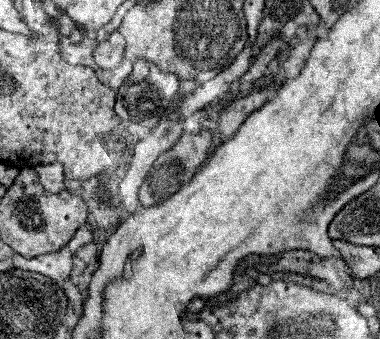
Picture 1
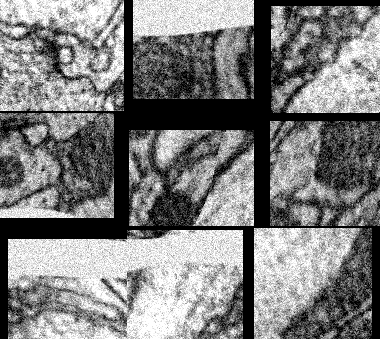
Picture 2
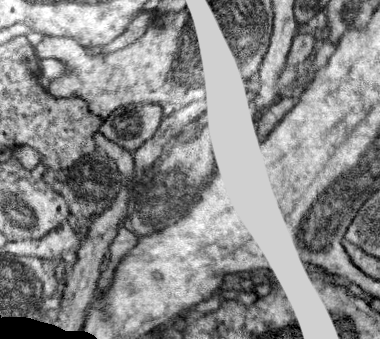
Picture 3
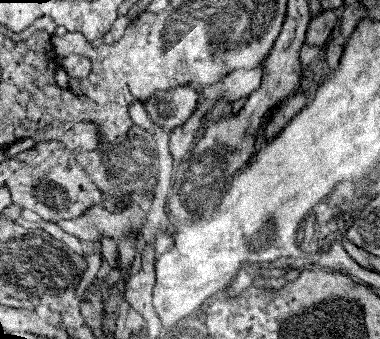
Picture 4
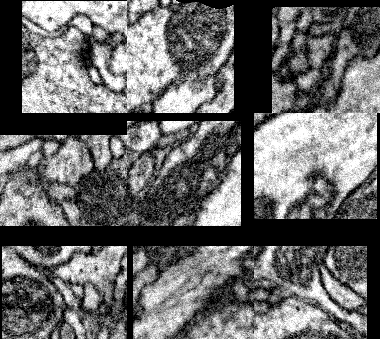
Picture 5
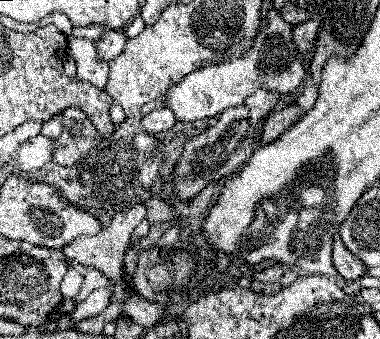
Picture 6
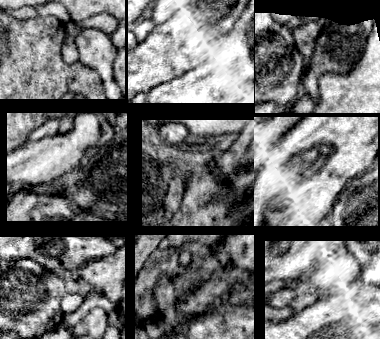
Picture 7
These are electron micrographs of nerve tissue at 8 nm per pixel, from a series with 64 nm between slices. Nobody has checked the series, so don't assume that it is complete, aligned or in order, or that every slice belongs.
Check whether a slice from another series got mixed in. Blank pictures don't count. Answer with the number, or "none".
none

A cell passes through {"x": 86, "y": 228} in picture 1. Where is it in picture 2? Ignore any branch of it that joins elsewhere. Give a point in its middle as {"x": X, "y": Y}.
{"x": 48, "y": 198}

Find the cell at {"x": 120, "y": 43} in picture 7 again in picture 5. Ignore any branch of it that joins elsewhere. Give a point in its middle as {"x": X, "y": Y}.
{"x": 122, "y": 59}

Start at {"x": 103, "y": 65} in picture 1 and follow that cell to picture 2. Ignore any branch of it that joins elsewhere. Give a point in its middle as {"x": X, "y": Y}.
{"x": 101, "y": 62}

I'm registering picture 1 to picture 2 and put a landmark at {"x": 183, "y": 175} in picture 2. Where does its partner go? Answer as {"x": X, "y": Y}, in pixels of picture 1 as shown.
{"x": 185, "y": 136}

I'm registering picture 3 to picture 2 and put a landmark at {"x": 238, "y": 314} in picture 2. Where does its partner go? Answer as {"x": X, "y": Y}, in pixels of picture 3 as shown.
{"x": 230, "y": 303}

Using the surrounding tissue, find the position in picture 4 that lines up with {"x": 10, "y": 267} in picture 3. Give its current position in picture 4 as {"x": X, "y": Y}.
{"x": 42, "y": 240}

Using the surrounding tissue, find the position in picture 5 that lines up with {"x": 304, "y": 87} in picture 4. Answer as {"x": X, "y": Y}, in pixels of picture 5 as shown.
{"x": 299, "y": 108}

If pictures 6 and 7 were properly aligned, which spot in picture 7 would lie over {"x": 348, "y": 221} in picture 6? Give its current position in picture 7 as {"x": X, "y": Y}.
{"x": 341, "y": 207}

